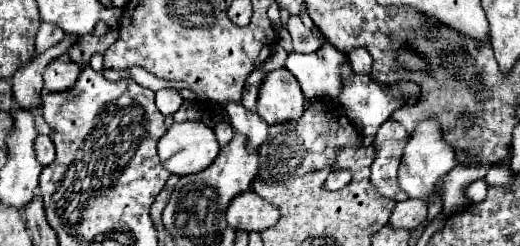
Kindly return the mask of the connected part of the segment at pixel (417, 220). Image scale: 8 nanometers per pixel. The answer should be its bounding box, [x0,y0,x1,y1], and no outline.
[390,198,426,230]

